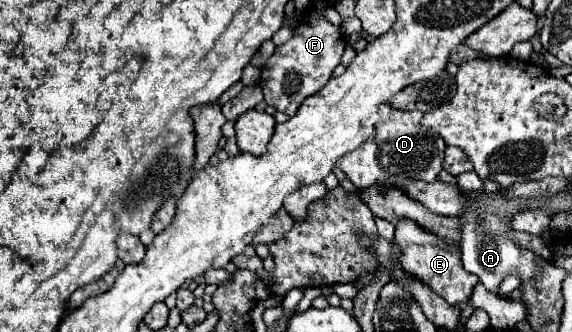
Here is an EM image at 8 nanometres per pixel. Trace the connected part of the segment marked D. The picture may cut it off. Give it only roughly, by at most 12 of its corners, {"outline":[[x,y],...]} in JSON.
{"outline":[[379,107],[337,167],[357,189],[433,183],[445,143],[421,111]]}

